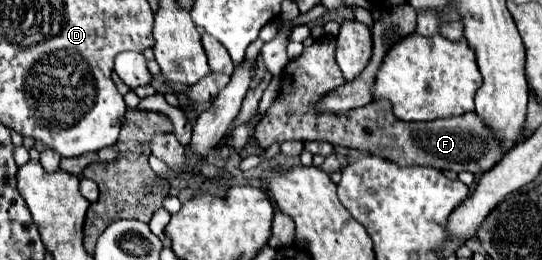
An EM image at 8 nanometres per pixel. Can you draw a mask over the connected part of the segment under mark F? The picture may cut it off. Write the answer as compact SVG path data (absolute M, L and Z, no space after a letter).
M325 34L303 50L303 54L291 60L281 72L279 96L267 108L263 120L255 128L255 138L261 150L269 148L273 142L287 140L325 140L333 146L355 148L381 158L387 158L399 166L431 166L437 170L453 172L473 172L483 174L491 170L503 156L503 150L495 136L483 126L475 112L467 112L457 118L443 118L431 122L405 122L391 114L387 100L373 100L371 104L349 110L349 112L329 112L319 110L317 102L345 82L337 62L335 62L335 36Z

